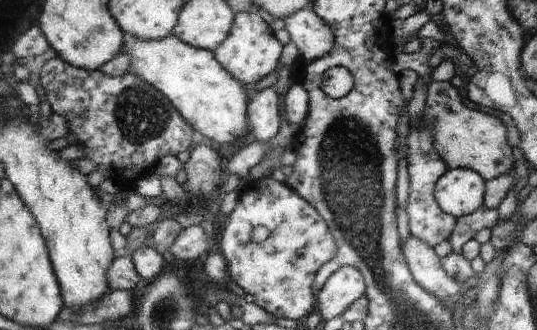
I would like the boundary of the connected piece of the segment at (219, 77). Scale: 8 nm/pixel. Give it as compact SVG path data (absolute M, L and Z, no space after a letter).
M167 35L159 40L128 38L124 54L129 57L134 76L162 92L193 130L219 144L248 134L246 85L222 68L210 50L189 46L176 36Z

